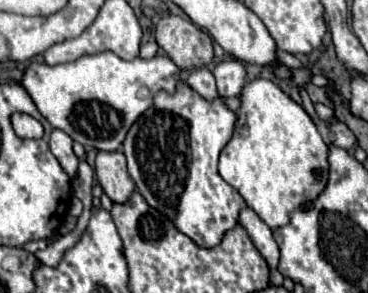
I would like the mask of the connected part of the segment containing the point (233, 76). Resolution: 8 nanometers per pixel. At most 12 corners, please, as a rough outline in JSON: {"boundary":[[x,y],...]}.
{"boundary":[[223,61],[213,71],[223,99],[245,85],[241,61]]}

